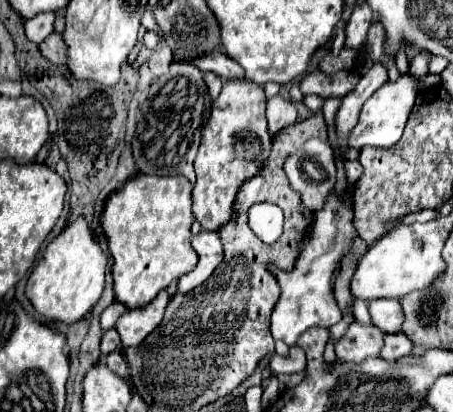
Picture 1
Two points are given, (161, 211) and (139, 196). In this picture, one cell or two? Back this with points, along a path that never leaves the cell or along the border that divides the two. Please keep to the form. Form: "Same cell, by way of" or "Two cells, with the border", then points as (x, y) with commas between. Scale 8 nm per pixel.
Same cell, by way of (153, 196)

